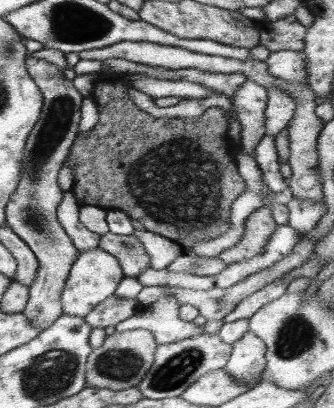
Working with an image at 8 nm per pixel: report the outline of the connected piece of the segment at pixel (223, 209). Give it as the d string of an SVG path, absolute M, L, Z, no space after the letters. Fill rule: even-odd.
M123 76L95 81L91 97L98 109L98 123L77 135L70 148L72 153L64 163L64 167L74 171L71 193L80 206L95 205L106 210L118 208L125 211L131 219L140 221L145 230L172 239L182 247L184 253L192 254L192 248L198 242L215 240L215 237L224 235L230 229L232 204L247 189L226 139L229 131L226 112L218 107L210 107L196 119L152 117L138 110L127 87Z

